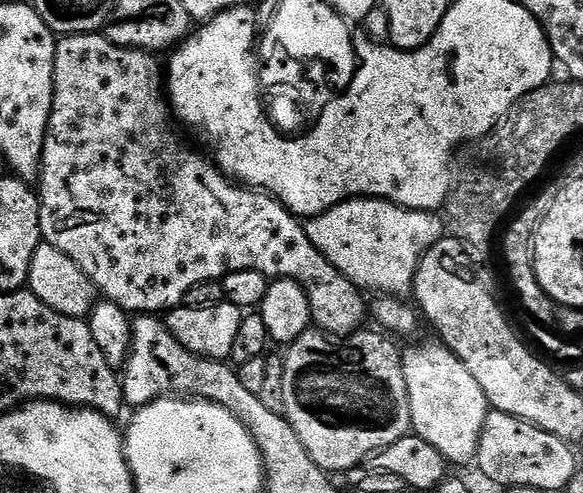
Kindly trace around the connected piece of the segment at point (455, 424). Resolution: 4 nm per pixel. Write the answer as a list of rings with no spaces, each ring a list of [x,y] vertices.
[[[438,339],[404,348],[401,356],[414,436],[425,439],[429,447],[437,447],[452,466],[472,464],[481,439],[481,427],[485,427],[489,412],[485,391],[481,391],[477,379],[469,375],[465,363]]]

